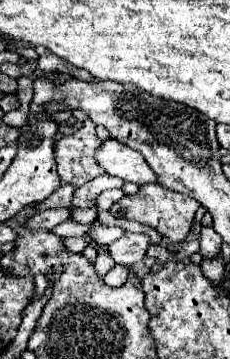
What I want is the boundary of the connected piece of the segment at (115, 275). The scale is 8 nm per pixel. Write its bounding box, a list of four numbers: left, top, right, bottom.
[104,264,130,288]

